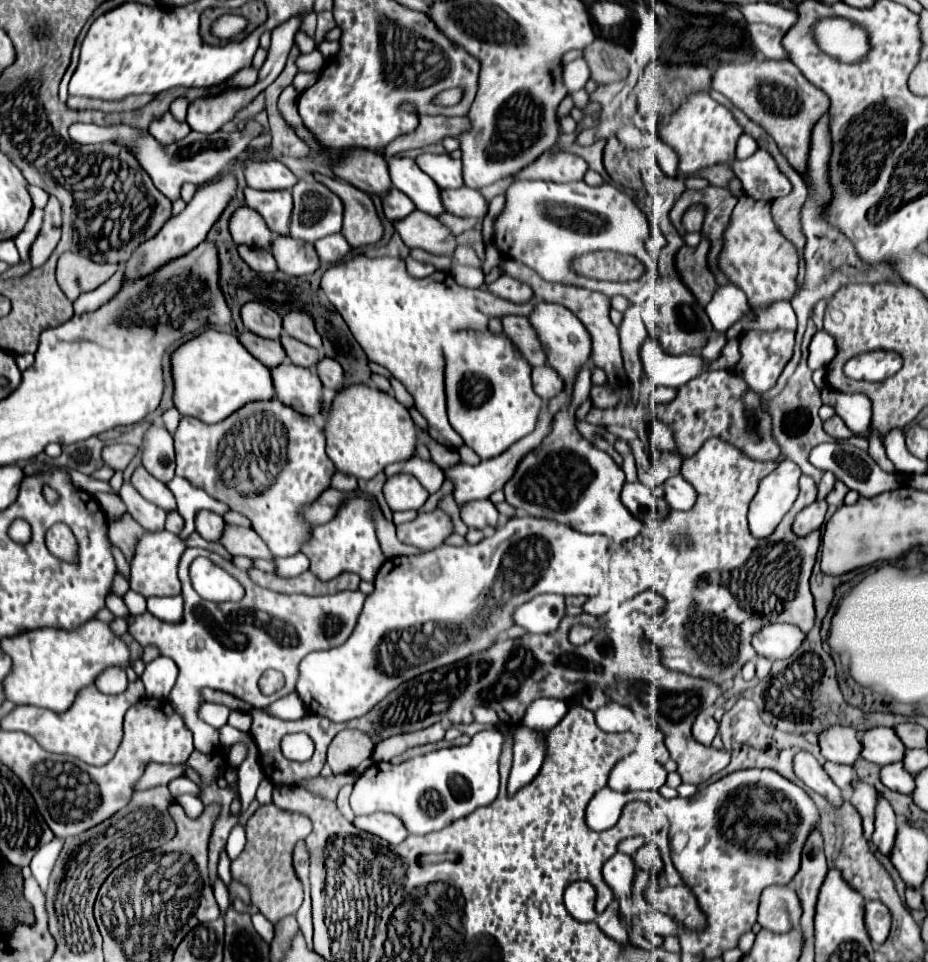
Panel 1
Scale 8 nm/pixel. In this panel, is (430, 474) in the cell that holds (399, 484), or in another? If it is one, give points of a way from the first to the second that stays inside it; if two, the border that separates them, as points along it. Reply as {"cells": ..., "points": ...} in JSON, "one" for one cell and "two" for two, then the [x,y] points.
{"cells":"two","points":[[387,480],[403,472],[414,475],[429,495]]}

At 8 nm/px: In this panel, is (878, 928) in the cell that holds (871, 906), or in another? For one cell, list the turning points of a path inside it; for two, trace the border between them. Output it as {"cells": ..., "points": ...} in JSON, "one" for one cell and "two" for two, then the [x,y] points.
{"cells":"one","points":[[877,921]]}

